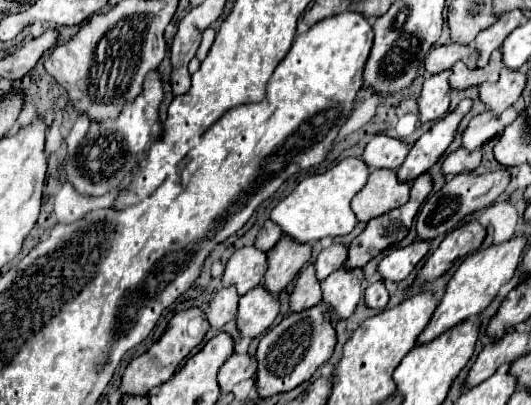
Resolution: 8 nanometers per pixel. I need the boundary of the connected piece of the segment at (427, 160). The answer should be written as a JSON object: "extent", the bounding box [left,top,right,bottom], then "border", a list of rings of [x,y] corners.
{"extent":[397,100,471,182],"border":[[[461,100],[459,108],[451,114],[447,114],[441,122],[437,122],[429,132],[425,132],[409,150],[405,162],[397,168],[397,178],[401,182],[411,182],[415,178],[419,178],[421,174],[425,174],[447,150],[447,146],[451,144],[459,122],[463,120],[463,116],[469,112],[471,108],[471,100]]]}

